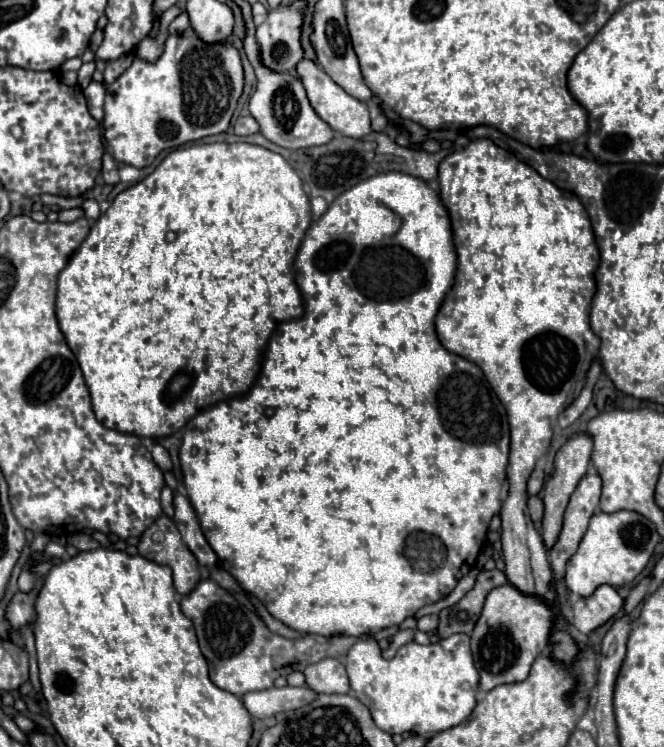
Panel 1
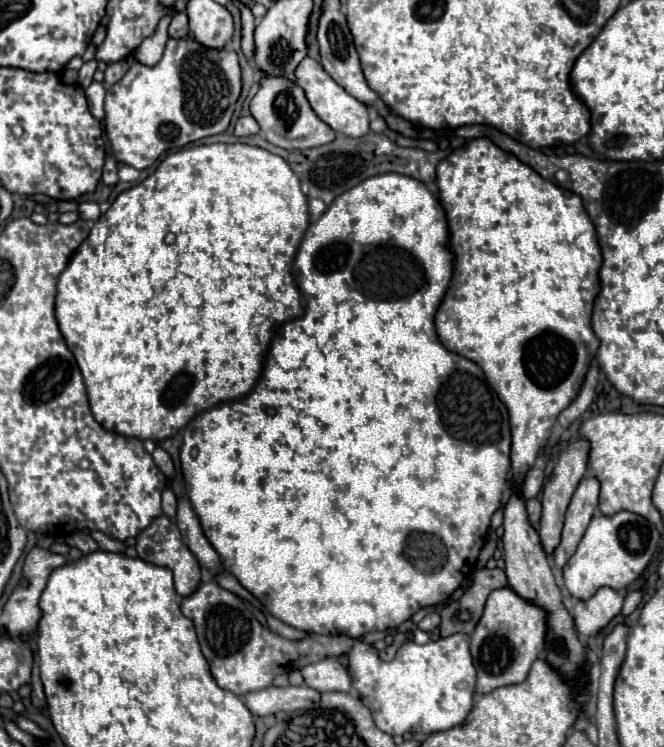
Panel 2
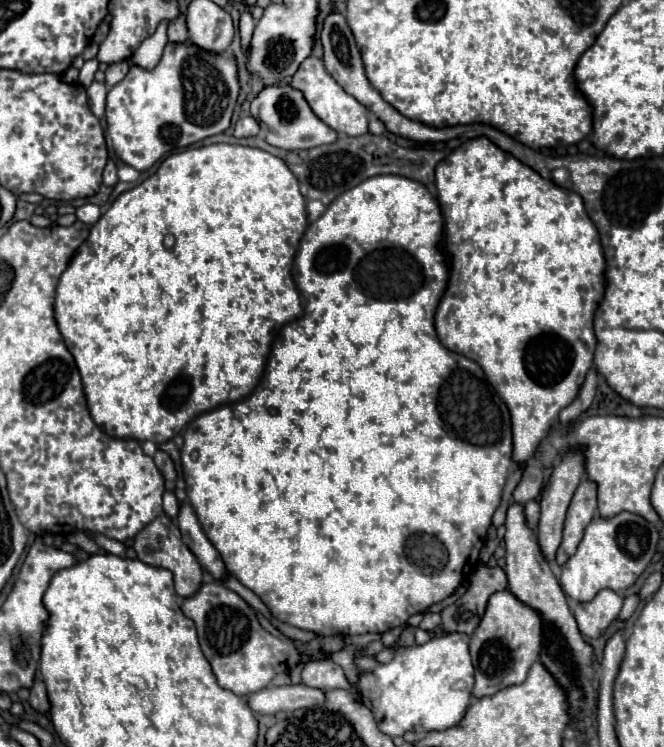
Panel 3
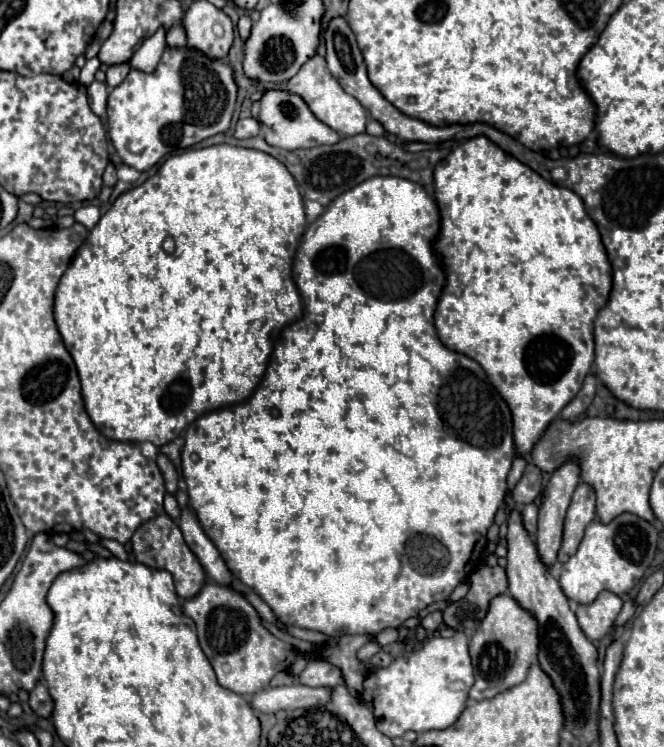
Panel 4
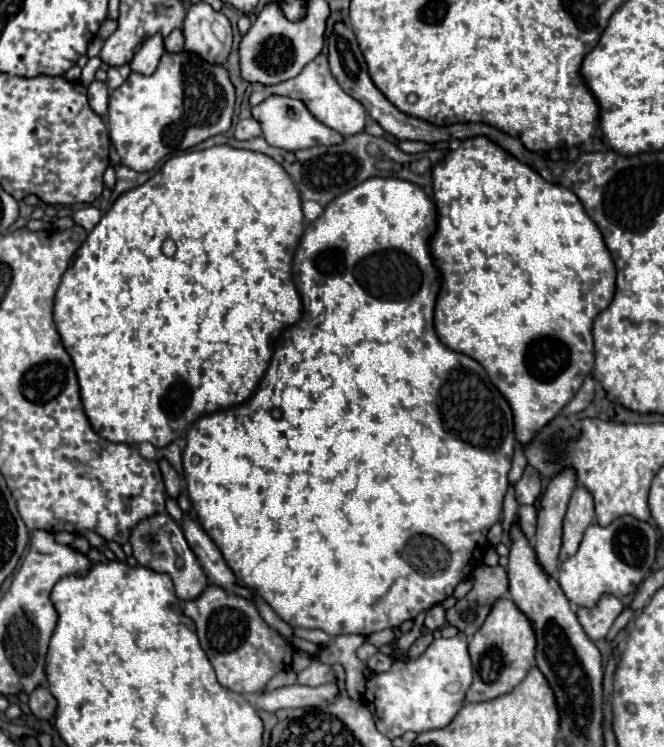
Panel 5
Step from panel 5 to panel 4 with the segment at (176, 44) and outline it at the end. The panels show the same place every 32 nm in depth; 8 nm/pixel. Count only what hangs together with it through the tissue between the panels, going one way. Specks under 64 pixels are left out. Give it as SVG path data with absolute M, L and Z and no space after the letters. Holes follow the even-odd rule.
M182 22L170 28L170 32L166 34L166 42L168 44L186 44L186 30L184 30Z

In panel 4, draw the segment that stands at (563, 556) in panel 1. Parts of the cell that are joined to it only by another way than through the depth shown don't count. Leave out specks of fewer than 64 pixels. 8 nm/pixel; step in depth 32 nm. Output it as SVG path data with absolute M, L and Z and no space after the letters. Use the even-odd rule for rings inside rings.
M580 482L576 492L574 492L574 496L572 496L568 514L566 514L562 548L558 552L558 560L560 562L566 562L576 552L576 548L578 548L582 536L584 536L586 526L594 520L594 514L596 514L594 490L588 484Z

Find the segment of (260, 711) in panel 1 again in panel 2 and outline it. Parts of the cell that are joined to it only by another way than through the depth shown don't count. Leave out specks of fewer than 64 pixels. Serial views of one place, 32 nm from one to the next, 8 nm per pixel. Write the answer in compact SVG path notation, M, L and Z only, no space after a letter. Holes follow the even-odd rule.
M270 686L244 696L244 704L252 712L252 716L272 716L282 710L290 712L308 708L308 704L314 704L316 700L320 700L320 694L308 686Z

